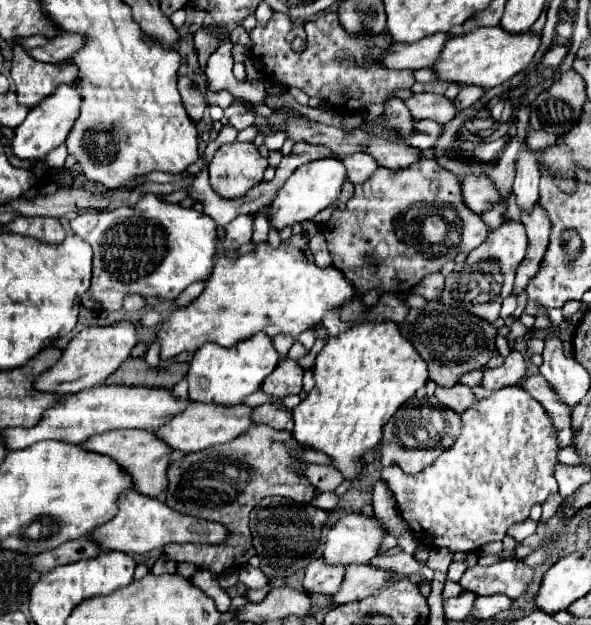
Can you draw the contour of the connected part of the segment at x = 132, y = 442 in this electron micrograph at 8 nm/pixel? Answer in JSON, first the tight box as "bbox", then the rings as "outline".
{"bbox":[82,429,172,497],"outline":[[[116,429],[116,431],[96,435],[92,437],[92,441],[84,441],[82,447],[86,451],[108,455],[110,459],[114,459],[130,475],[134,491],[144,493],[146,497],[160,497],[164,493],[168,457],[172,451],[162,441],[156,441],[154,433],[142,429]]]}

